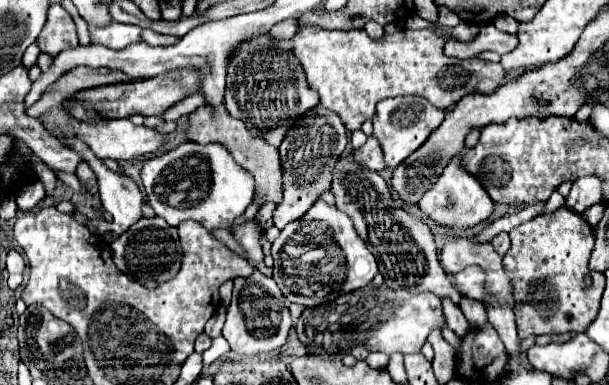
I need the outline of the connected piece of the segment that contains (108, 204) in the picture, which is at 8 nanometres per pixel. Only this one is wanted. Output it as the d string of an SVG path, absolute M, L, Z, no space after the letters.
M70 136L70 138L66 138L66 142L96 172L102 208L104 208L104 212L108 212L114 218L110 222L110 228L112 228L112 232L116 232L120 236L134 222L138 222L142 218L140 204L144 202L144 198L142 198L138 186L130 178L122 178L120 174L108 170L104 160L94 156L94 152L90 152L90 146L86 146L78 136Z

